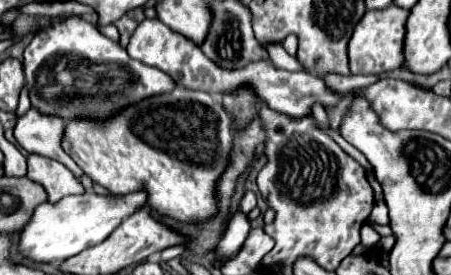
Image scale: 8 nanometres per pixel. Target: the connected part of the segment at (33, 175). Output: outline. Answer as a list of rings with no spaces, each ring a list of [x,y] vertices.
[[[36,153],[28,155],[28,179],[40,183],[46,189],[50,203],[60,201],[66,195],[84,193],[84,187],[72,175],[72,171],[68,171],[58,161],[36,155]]]

